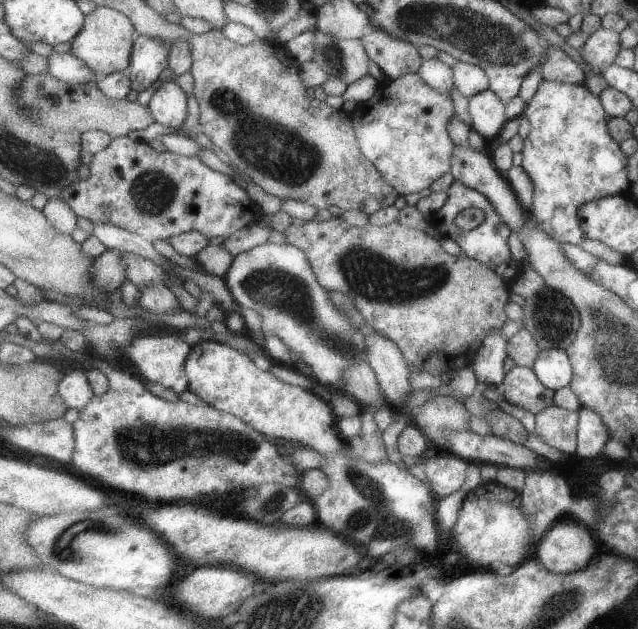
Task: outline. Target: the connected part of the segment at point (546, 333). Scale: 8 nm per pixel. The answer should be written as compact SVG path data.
M545 286L535 296L524 298L520 307L524 314L523 328L533 335L540 349L566 349L573 342L580 325L580 316L560 292Z

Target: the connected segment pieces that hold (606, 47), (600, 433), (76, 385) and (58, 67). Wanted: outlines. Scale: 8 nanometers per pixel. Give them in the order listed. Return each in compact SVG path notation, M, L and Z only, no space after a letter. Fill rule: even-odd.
M599 27L587 37L579 53L583 62L597 73L597 70L614 64L620 50L619 33Z
M581 407L578 410L576 428L576 455L583 460L595 458L601 454L608 438L600 416L588 408Z
M69 370L60 384L61 396L69 409L82 411L96 395L85 370Z
M71 51L53 53L47 57L50 67L48 71L59 80L72 85L84 85L99 80L96 72L82 59Z

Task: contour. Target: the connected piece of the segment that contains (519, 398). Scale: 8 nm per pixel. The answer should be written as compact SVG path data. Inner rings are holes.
M515 365L504 374L501 398L531 415L545 410L552 404L554 391L543 386L530 368Z

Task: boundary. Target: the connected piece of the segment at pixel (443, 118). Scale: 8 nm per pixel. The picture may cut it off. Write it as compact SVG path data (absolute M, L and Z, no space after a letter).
M409 73L379 82L372 98L358 104L351 121L355 127L357 144L364 157L372 161L384 181L397 191L398 196L403 197L405 194L429 188L433 180L449 173L454 142L449 136L447 121L453 115L453 101L447 93L433 90L416 73Z

